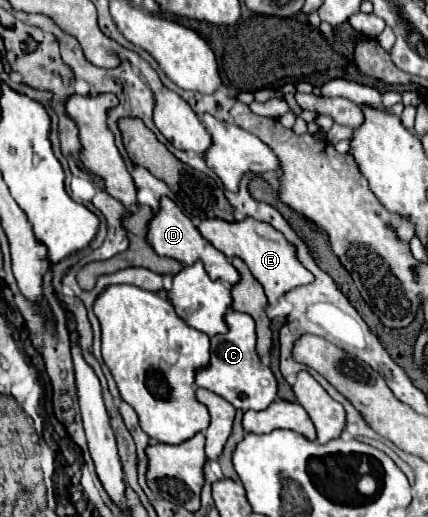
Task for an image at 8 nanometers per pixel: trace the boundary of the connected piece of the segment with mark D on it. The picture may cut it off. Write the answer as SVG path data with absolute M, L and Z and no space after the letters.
M166 196L160 198L160 210L154 212L154 216L148 222L146 240L156 250L158 256L168 256L168 258L174 258L174 260L178 260L182 264L194 264L196 260L202 260L204 270L208 270L208 276L212 280L222 280L222 282L226 282L230 286L240 280L240 276L238 276L236 268L230 264L230 260L222 252L218 252L208 240L204 240L200 236L200 232L196 230L196 226L190 222L190 218L184 216L182 210Z

